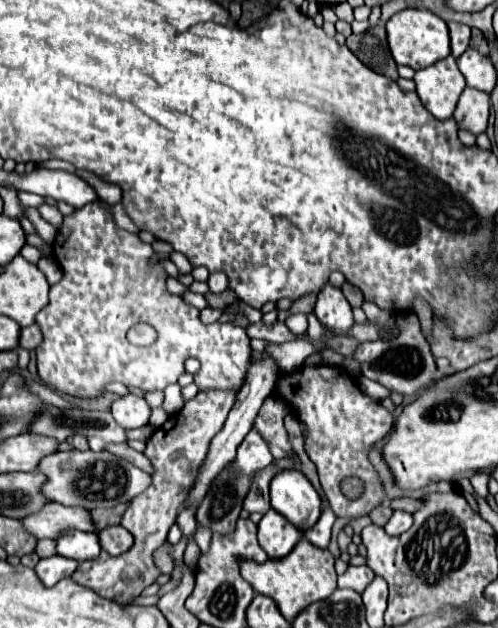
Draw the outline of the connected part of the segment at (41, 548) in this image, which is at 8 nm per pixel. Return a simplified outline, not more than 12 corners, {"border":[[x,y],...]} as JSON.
{"border":[[39,539],[35,553],[51,557],[57,553],[53,539]]}

